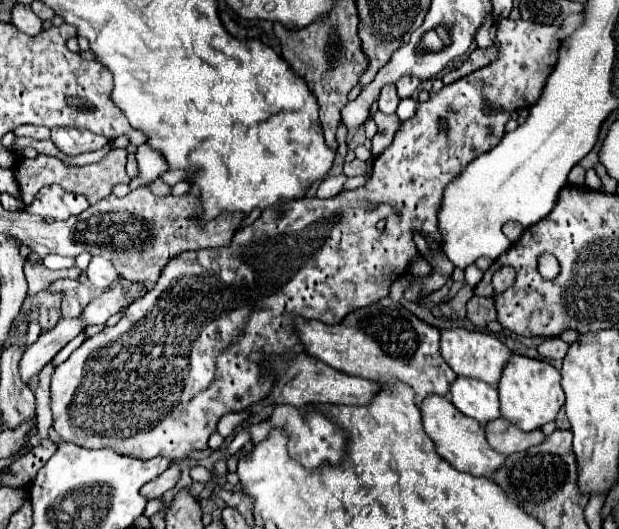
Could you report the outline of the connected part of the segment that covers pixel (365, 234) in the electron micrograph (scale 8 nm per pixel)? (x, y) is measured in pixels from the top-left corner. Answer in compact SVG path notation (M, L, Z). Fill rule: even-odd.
M510 18L500 20L498 58L458 82L444 86L440 92L430 92L430 100L418 104L416 114L400 122L392 144L374 160L372 176L364 186L340 192L328 200L290 200L288 206L284 206L282 218L276 218L274 210L262 212L254 224L236 232L228 248L184 252L172 258L158 282L128 306L116 326L86 338L84 344L54 370L50 408L60 440L74 442L82 448L112 448L118 454L140 460L164 456L182 462L188 460L192 452L206 450L208 438L216 432L216 424L224 414L240 412L268 396L274 378L268 378L268 372L260 368L260 360L268 354L296 356L302 352L300 340L292 334L288 314L338 324L348 312L388 296L390 286L420 258L414 246L414 232L438 244L442 242L438 212L444 188L472 160L492 150L504 138L504 126L514 110L538 102L558 62L562 42L556 34L556 26ZM486 102L498 110L486 114ZM440 118L448 120L448 132L438 130ZM488 128L494 130L492 136L488 136ZM382 218L386 220L384 232L376 228ZM252 310L272 310L272 316L266 318L268 322L248 322Z

